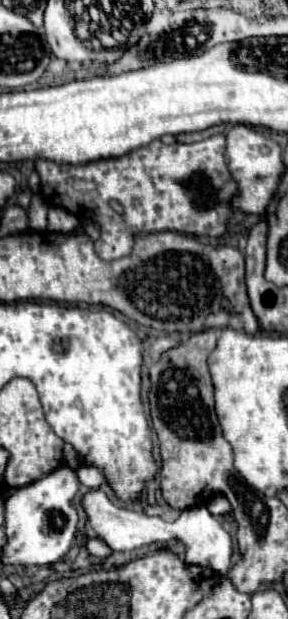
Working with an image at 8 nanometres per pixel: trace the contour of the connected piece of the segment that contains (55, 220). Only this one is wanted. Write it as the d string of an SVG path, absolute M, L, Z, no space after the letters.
M49 208L47 214L47 230L49 232L61 232L61 234L71 234L79 228L79 220L69 214L63 208Z

